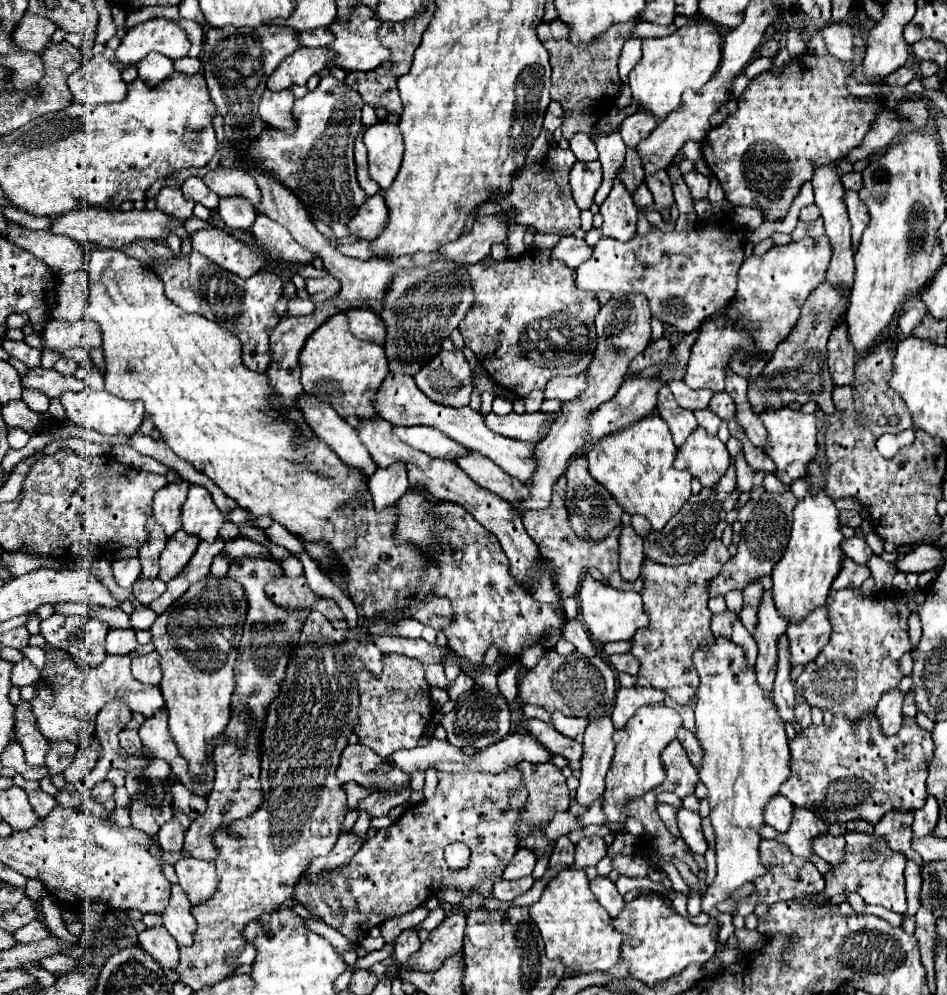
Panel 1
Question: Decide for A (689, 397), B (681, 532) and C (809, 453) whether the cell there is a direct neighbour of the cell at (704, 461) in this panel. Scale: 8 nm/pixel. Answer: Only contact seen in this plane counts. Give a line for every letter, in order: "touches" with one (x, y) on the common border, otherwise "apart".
A: apart
B: touches (725, 469)
C: apart

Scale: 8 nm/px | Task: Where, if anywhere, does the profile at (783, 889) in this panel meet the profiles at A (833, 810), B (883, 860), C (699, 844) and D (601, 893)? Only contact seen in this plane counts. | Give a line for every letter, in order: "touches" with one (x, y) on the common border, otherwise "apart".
A: apart
B: touches (824, 883)
C: apart
D: apart

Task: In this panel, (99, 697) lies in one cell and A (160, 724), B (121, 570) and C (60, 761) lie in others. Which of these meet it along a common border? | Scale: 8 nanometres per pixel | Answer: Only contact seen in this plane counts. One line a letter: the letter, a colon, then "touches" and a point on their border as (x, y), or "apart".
A: touches (155, 714)
B: apart
C: touches (65, 741)

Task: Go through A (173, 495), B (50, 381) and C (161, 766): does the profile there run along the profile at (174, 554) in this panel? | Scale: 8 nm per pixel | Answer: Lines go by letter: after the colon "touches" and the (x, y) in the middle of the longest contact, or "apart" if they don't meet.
A: touches (173, 534)
B: apart
C: apart

